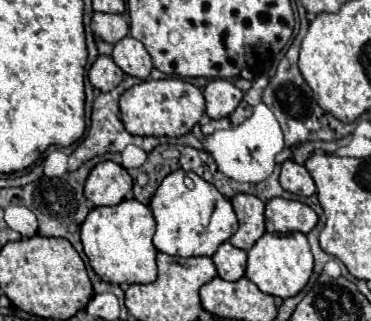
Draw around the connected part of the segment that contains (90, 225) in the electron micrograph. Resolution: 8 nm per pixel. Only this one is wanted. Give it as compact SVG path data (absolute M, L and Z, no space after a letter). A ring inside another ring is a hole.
M124 200L116 206L92 208L82 224L82 244L84 244L84 252L88 256L92 270L104 282L112 282L112 284L150 284L152 280L156 280L156 254L158 252L152 244L154 226L156 222L150 208L138 200Z

